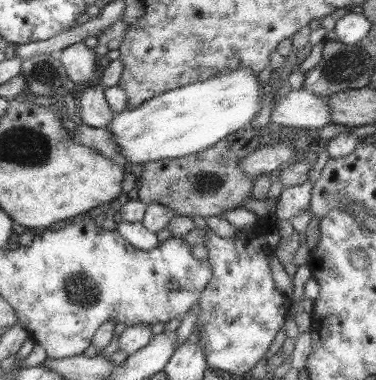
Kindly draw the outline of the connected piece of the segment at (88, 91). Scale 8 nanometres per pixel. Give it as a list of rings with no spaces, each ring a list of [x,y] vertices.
[[[98,83],[79,86],[75,90],[79,102],[78,116],[83,124],[97,128],[111,122],[114,115],[104,97],[104,87]]]

